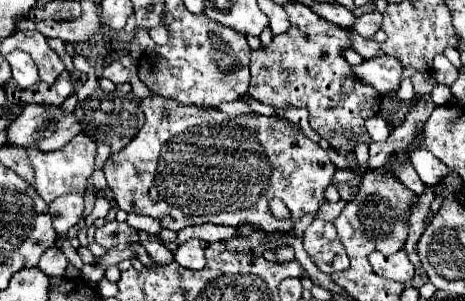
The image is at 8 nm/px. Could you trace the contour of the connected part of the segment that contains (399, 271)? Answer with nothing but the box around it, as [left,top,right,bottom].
[368,250,414,282]

